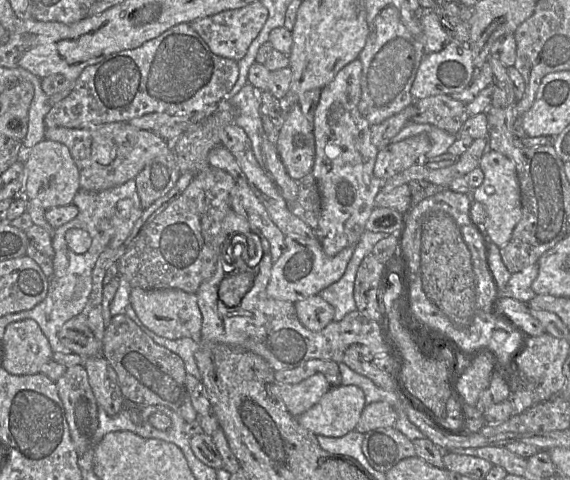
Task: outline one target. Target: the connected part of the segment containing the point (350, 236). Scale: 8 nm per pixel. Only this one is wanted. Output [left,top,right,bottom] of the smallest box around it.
[312,58,383,257]

